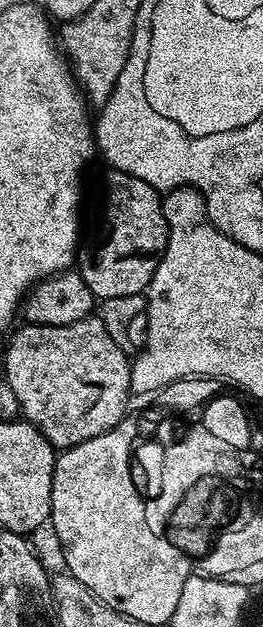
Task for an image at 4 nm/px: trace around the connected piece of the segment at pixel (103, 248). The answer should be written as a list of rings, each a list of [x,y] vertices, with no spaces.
[[[109,170],[107,174],[96,236],[83,236],[75,266],[97,300],[144,295],[154,277],[154,269],[158,269],[158,261],[164,256],[168,240],[162,195],[146,185],[146,181],[130,177],[130,173]]]

